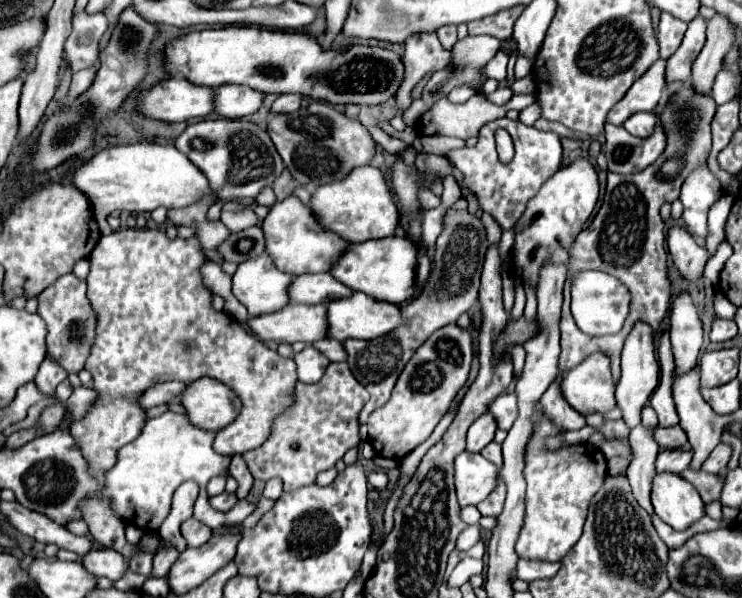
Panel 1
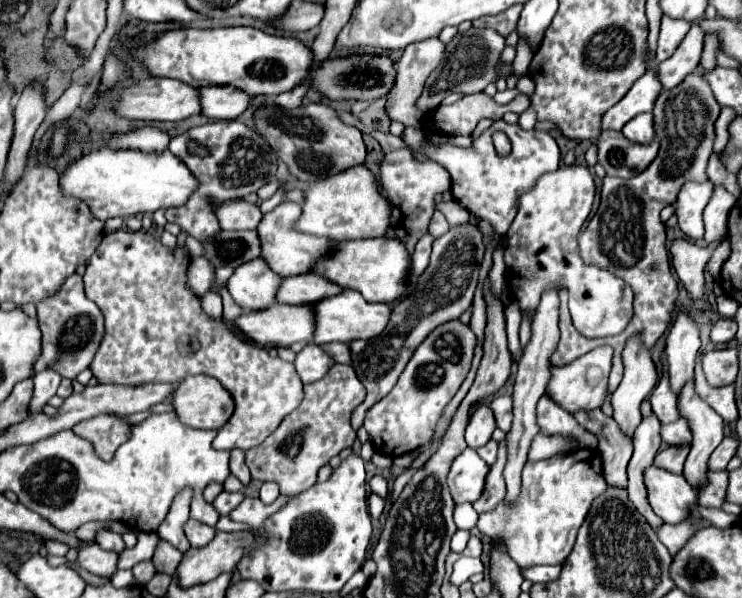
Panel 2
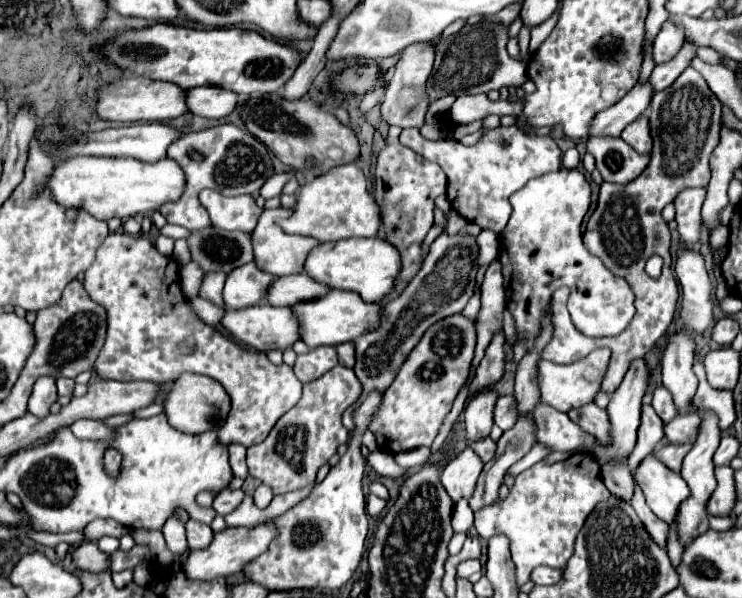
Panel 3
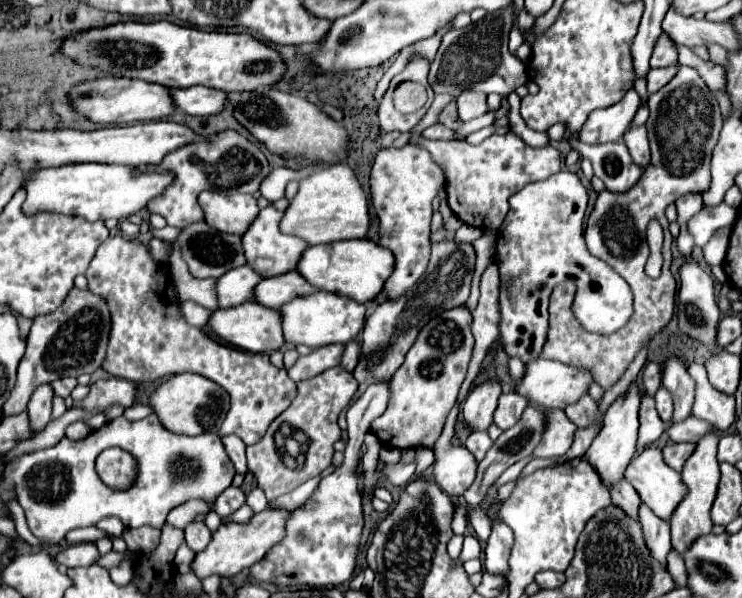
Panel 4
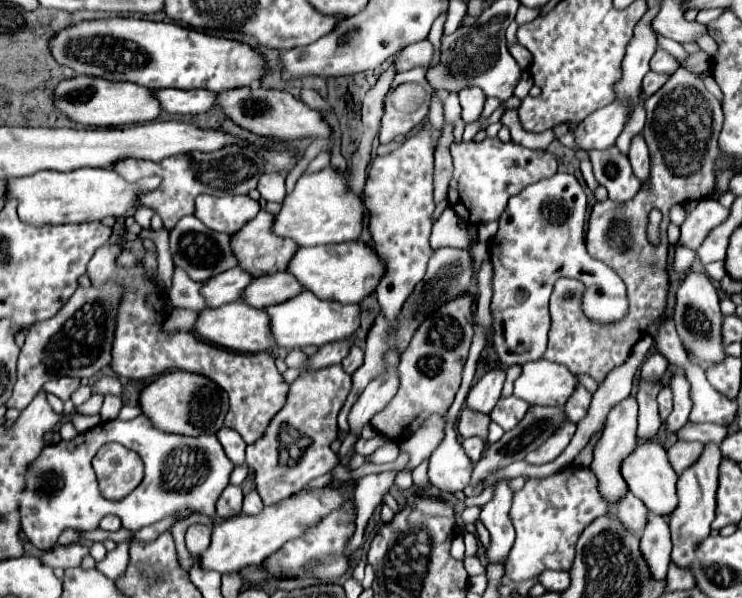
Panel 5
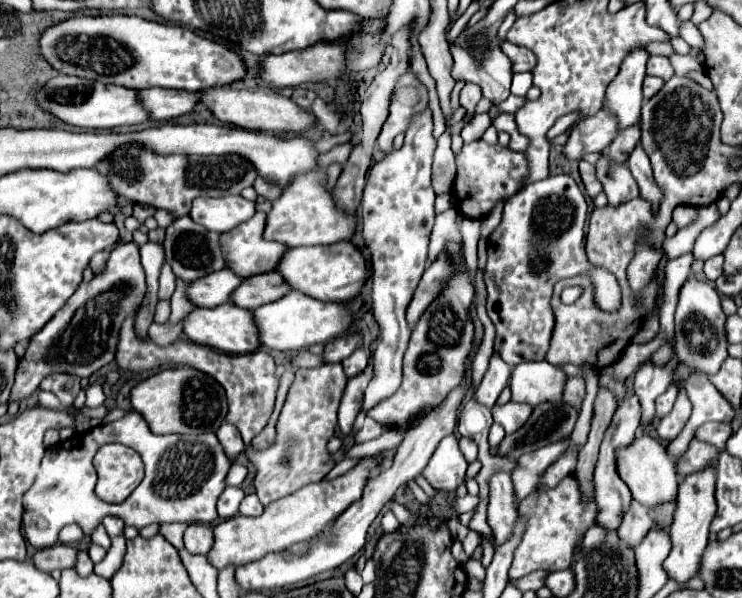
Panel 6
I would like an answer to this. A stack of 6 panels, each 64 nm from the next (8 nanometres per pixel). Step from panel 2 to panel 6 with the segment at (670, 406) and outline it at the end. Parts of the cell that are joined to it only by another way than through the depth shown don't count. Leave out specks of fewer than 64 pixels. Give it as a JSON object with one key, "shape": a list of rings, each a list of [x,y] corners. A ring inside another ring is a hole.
{"shape":[[[670,384],[668,390],[656,398],[656,416],[658,418],[666,416],[672,410],[672,406],[676,402],[676,396],[678,396],[678,386],[676,384]]]}

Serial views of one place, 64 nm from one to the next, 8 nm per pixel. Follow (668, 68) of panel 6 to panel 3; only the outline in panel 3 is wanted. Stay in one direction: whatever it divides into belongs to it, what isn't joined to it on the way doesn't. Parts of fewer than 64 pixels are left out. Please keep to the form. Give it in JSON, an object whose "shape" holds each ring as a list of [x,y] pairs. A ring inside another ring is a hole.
{"shape":[[[664,22],[664,28],[654,40],[654,64],[664,64],[680,52],[680,44],[684,44],[684,32],[682,28],[674,26],[672,22]]]}

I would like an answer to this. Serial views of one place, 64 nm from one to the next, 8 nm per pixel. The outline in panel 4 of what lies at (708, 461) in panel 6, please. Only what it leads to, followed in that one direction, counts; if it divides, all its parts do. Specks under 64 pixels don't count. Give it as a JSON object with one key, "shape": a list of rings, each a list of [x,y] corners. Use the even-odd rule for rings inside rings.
{"shape":[[[668,444],[662,448],[662,454],[668,466],[672,466],[676,472],[682,472],[684,462],[688,460],[688,456],[692,456],[694,450],[696,444]]]}

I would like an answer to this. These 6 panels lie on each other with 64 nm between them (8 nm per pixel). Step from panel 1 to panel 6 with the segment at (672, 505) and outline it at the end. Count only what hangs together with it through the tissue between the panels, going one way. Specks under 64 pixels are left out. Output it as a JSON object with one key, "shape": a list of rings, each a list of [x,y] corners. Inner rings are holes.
{"shape":[[[640,436],[628,448],[618,448],[616,450],[616,470],[620,478],[626,482],[626,486],[630,488],[632,498],[644,506],[654,506],[654,504],[676,498],[678,476],[676,476],[674,462],[668,458],[666,448],[652,436]]]}

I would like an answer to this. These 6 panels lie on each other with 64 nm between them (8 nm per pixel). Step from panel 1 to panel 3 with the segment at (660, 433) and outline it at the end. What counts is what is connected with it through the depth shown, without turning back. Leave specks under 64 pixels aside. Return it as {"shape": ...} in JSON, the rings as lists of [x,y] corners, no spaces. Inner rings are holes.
{"shape":[[[694,412],[678,414],[672,422],[666,424],[664,432],[666,432],[668,442],[672,444],[684,444],[684,442],[692,444],[700,432],[700,424],[702,424],[702,418]]]}

